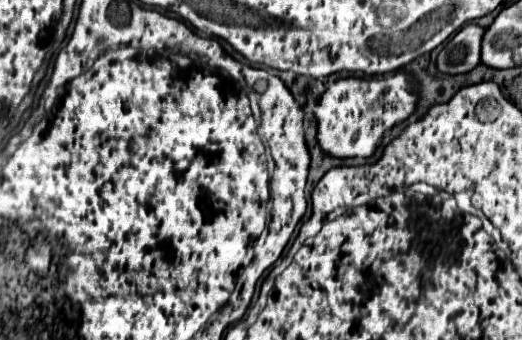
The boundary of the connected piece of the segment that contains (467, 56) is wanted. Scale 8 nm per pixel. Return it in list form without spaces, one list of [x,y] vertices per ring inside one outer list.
[[[468,23],[464,25],[440,51],[436,59],[436,67],[442,73],[468,73],[476,65],[480,65],[480,47],[482,47],[482,35],[486,27]]]

